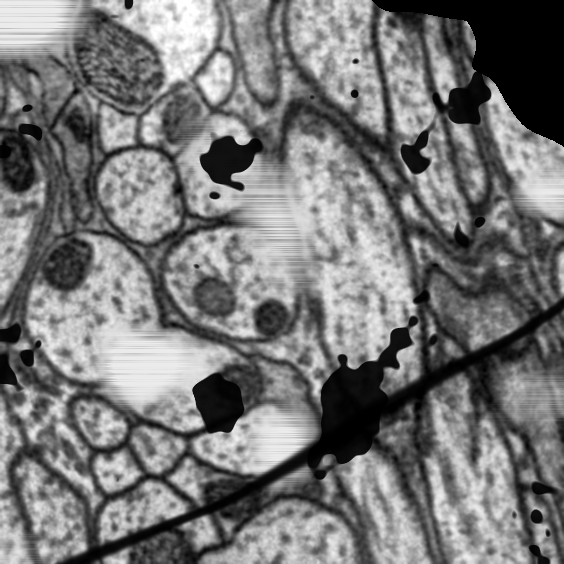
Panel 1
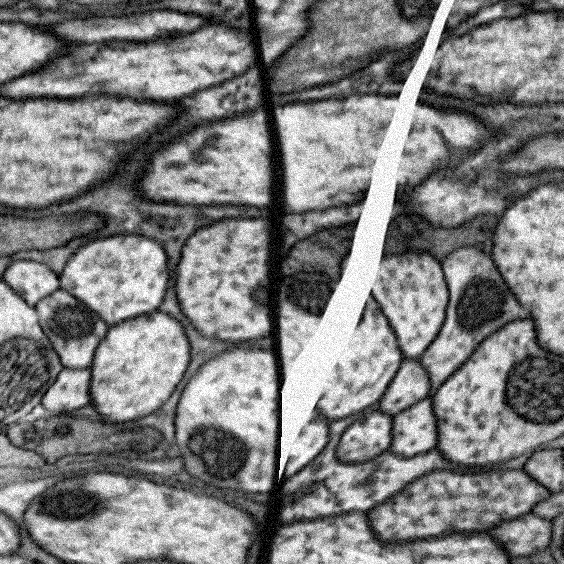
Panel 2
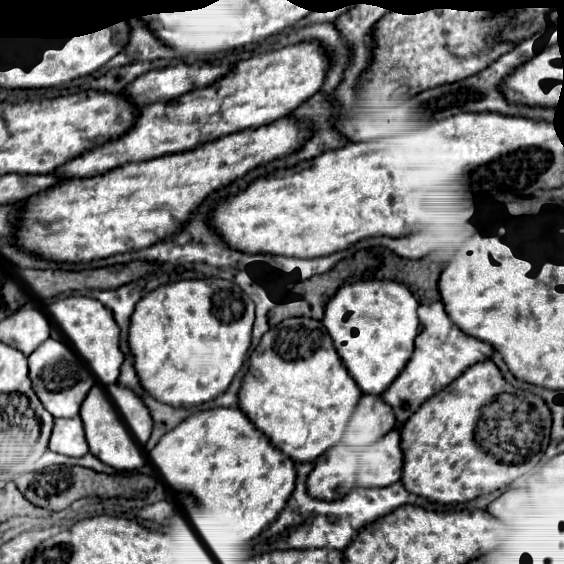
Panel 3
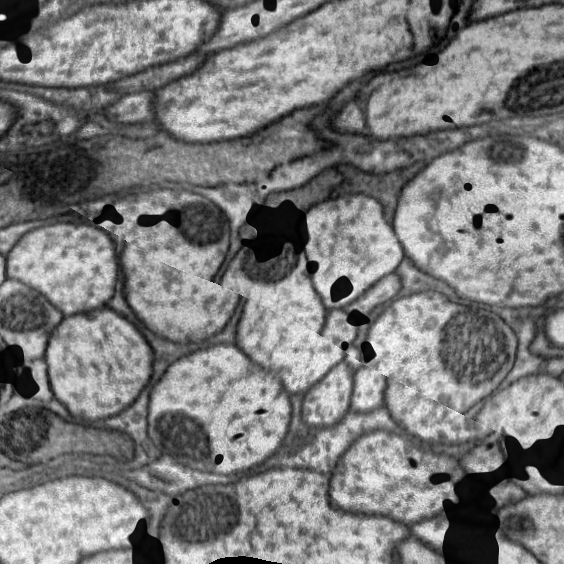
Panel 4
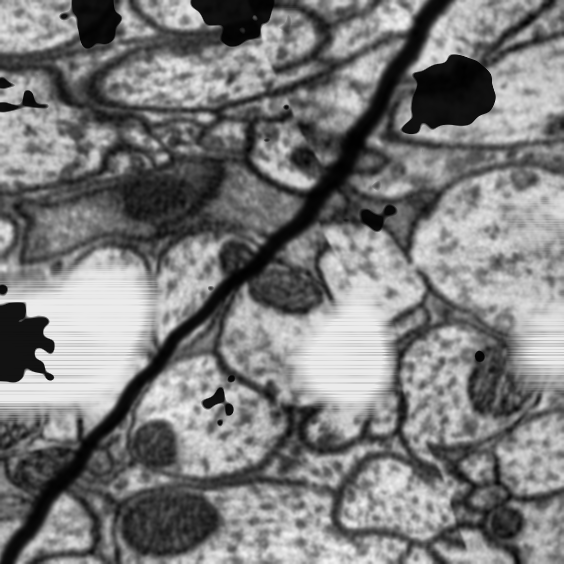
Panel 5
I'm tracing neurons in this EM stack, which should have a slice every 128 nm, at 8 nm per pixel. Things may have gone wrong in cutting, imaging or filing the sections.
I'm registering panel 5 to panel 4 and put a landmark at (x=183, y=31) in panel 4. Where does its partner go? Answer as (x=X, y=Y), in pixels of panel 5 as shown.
(x=258, y=72)

